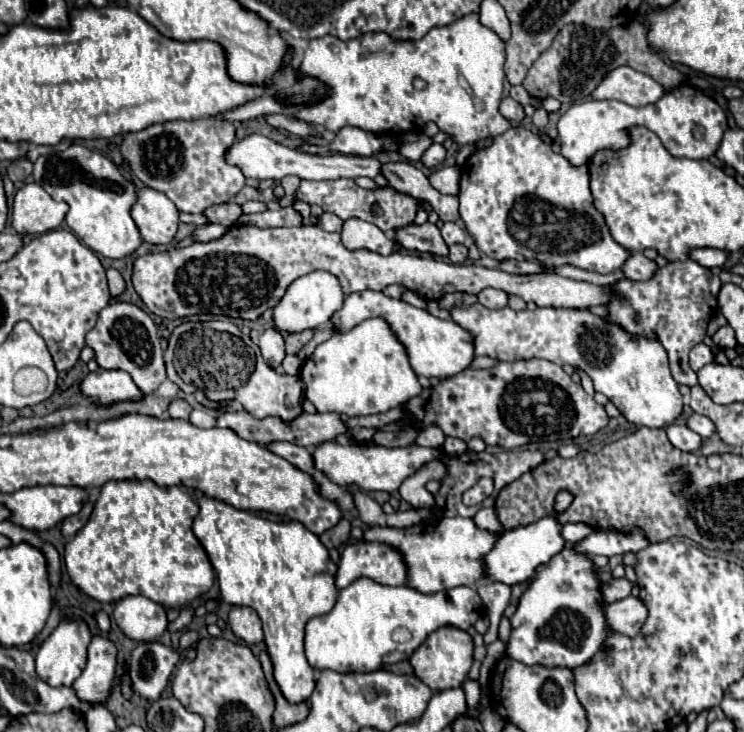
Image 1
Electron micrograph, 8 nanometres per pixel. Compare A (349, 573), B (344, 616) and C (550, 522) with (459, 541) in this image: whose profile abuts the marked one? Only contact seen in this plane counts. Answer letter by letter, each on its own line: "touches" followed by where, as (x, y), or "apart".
A: touches (395, 550)
B: touches (440, 590)
C: touches (483, 557)

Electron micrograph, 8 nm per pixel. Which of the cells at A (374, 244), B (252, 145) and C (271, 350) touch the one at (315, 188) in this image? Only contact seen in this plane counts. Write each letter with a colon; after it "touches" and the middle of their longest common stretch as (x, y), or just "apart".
A: touches (369, 222)
B: touches (328, 179)
C: apart

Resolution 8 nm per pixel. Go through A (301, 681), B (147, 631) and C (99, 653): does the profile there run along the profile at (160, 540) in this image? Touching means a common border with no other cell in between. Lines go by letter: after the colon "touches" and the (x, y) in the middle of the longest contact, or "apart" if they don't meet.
A: touches (200, 542)
B: touches (143, 596)
C: apart

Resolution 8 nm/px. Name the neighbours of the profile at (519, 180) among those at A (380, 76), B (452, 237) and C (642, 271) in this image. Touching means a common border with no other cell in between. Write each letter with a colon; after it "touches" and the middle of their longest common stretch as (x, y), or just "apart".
A: touches (502, 131)
B: touches (465, 230)
C: touches (624, 260)

